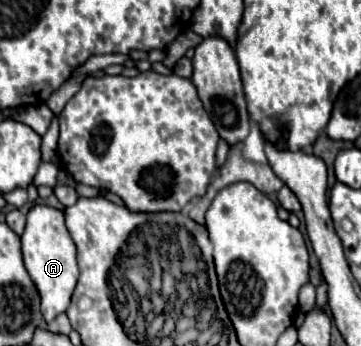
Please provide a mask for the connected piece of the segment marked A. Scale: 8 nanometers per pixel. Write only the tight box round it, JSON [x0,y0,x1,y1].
[21,203,79,321]

